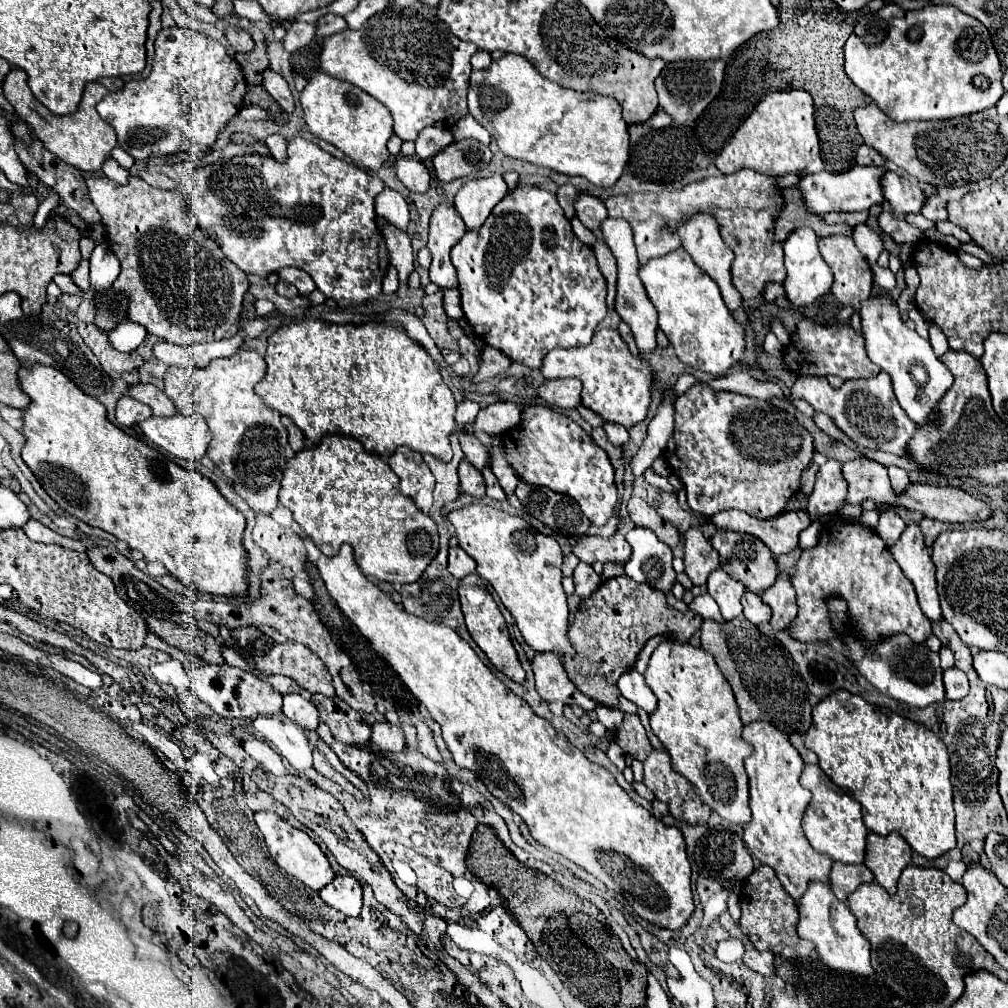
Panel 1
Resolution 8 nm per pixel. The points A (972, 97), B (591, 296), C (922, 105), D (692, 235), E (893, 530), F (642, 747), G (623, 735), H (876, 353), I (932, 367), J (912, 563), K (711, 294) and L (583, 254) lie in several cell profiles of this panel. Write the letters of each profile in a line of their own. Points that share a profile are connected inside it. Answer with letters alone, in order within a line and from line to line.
A C
B L
D
E
F G
H I
J
K

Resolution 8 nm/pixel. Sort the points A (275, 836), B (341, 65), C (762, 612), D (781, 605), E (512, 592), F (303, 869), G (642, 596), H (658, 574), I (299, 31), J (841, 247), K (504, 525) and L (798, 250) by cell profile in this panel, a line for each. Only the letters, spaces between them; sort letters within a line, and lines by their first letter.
A F
B
C
D
E K
G
H
I
J
L

